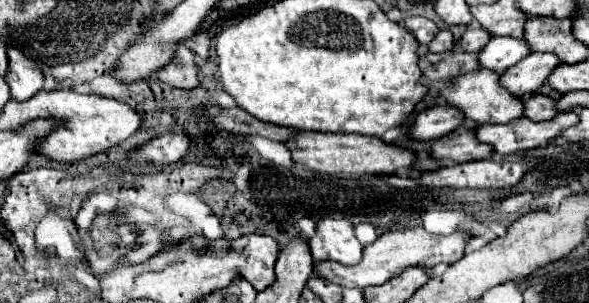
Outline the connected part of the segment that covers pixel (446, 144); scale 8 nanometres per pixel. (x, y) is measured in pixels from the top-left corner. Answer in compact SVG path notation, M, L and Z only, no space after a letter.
M465 119L463 125L459 125L449 135L435 139L431 143L431 157L435 161L453 161L453 163L487 159L493 153L493 149L489 149L489 145L479 143L477 137L473 137L475 127L477 123Z

